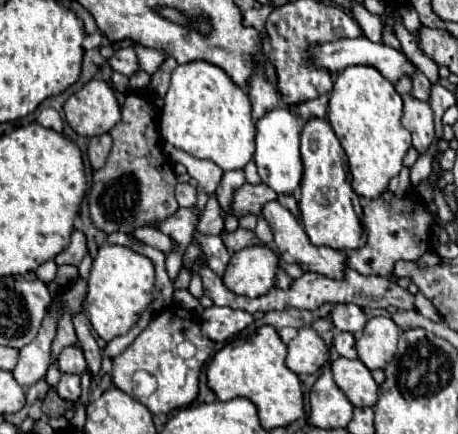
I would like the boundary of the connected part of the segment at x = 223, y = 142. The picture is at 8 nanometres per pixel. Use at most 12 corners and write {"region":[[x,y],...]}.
{"region":[[220,67],[172,71],[166,143],[220,169],[254,155],[246,91]]}

